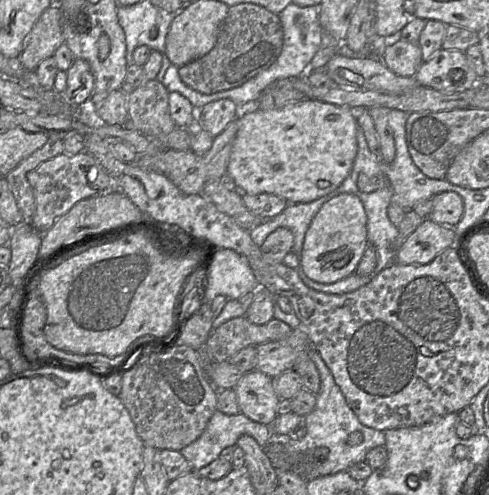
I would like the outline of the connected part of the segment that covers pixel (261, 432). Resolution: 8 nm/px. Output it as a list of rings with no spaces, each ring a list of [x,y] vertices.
[[[217,410],[209,420],[201,436],[180,450],[180,452],[190,463],[193,469],[192,471],[197,471],[217,460],[225,448],[237,446],[237,441],[242,435],[253,437],[257,443],[266,450],[270,444],[271,432],[270,426],[255,422],[243,413],[227,415]]]

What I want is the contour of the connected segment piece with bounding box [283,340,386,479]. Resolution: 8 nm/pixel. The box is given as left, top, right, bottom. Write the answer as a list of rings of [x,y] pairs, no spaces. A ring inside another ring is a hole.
[[[310,340],[309,348],[310,357],[318,369],[321,380],[320,391],[316,395],[316,407],[304,417],[303,426],[294,433],[283,448],[287,453],[299,459],[295,471],[305,479],[314,479],[347,471],[355,463],[365,461],[367,452],[372,448],[385,446],[386,439],[384,431],[370,428],[360,422],[349,407],[328,366],[319,352],[312,346]],[[321,447],[329,450],[327,457],[324,460],[310,459],[313,458],[315,450]]]

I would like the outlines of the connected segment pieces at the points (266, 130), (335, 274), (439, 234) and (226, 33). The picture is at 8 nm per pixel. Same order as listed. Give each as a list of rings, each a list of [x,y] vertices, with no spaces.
[[[304,99],[276,110],[257,110],[239,118],[239,128],[227,175],[249,195],[274,194],[289,203],[310,203],[337,189],[350,174],[357,154],[356,111],[317,100]]]
[[[342,193],[326,202],[313,218],[305,235],[300,267],[311,280],[333,284],[353,274],[368,246],[367,215],[362,201],[354,194]]]
[[[425,218],[397,250],[394,263],[428,264],[439,253],[453,246],[455,236],[453,227]]]
[[[251,3],[230,6],[212,50],[202,58],[179,67],[178,73],[187,86],[202,94],[214,94],[230,90],[243,85],[258,74],[268,70],[278,60],[282,52],[283,42],[284,32],[278,15],[262,6]]]

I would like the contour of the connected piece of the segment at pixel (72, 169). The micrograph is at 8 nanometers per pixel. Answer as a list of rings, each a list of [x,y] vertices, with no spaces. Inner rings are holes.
[[[86,151],[75,155],[62,153],[42,162],[27,174],[27,179],[36,205],[31,224],[40,233],[48,231],[57,219],[67,213],[80,200],[120,191],[112,184],[112,178],[102,165]]]

